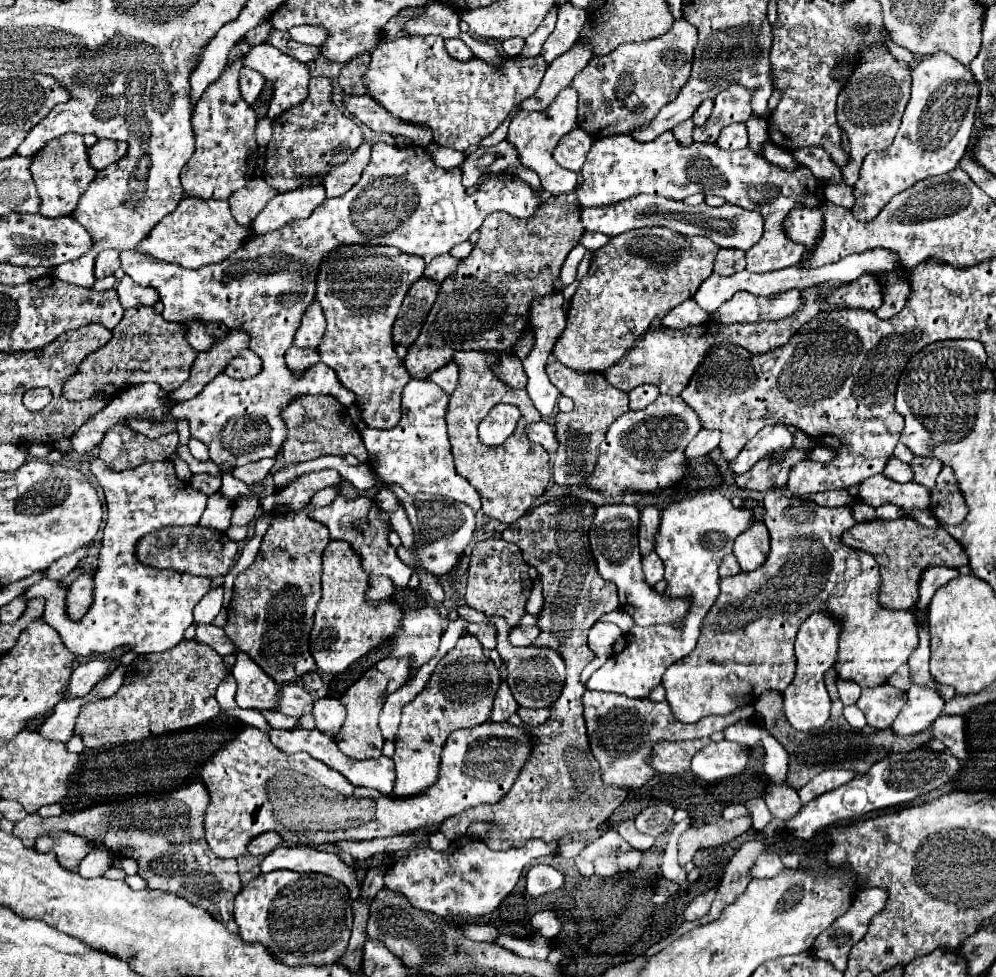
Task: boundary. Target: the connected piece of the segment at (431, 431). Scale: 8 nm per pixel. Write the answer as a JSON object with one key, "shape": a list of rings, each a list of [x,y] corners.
{"shape":[[[412,379],[402,391],[402,417],[398,429],[364,429],[362,439],[368,449],[368,465],[378,471],[384,483],[400,485],[406,493],[434,493],[462,501],[470,509],[480,509],[480,493],[454,469],[454,457],[446,433],[448,393],[430,379]]]}

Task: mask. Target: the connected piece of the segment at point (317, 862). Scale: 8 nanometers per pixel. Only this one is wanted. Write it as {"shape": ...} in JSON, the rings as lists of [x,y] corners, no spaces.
{"shape":[[[280,845],[270,855],[264,857],[260,869],[262,869],[262,873],[270,873],[276,869],[290,869],[290,871],[298,871],[298,873],[312,871],[312,873],[330,875],[348,887],[352,899],[360,897],[356,871],[352,867],[348,867],[338,855],[318,851],[308,845]]]}

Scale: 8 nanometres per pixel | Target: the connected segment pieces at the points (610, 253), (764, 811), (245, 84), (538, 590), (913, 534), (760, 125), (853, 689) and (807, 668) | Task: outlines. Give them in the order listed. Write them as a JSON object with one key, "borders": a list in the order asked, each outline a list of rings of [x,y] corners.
{"borders":[[[[662,227],[634,229],[630,233],[612,237],[604,247],[594,251],[594,265],[590,265],[586,277],[582,277],[578,283],[568,311],[566,329],[556,341],[552,355],[568,369],[604,373],[610,365],[618,363],[626,355],[638,337],[648,331],[652,319],[662,319],[676,305],[694,297],[700,283],[712,275],[718,249],[720,247],[706,237],[686,237]]],[[[757,797],[750,799],[744,805],[746,805],[746,809],[752,815],[752,828],[755,830],[764,829],[772,821],[772,815],[770,815],[770,811],[766,807],[764,798]]],[[[248,67],[240,69],[240,91],[242,91],[242,97],[246,103],[252,105],[256,101],[256,97],[260,95],[262,87],[264,87],[264,77],[260,73],[254,73]]],[[[538,579],[532,587],[532,593],[530,593],[530,599],[528,599],[528,605],[526,605],[526,613],[538,615],[540,609],[542,609],[542,583]]],[[[900,517],[894,521],[864,521],[856,523],[842,535],[842,543],[854,549],[864,549],[874,555],[880,565],[880,603],[888,609],[912,609],[918,599],[918,581],[926,565],[946,565],[946,567],[960,567],[968,563],[968,557],[960,543],[950,537],[950,533],[942,527],[922,527],[910,517]]],[[[750,117],[746,121],[746,129],[748,129],[748,147],[754,151],[754,153],[762,153],[762,145],[766,145],[768,141],[768,121],[762,119],[762,117]]],[[[838,681],[838,691],[840,691],[840,699],[845,707],[856,704],[861,695],[861,690],[861,687],[854,685],[852,681]]],[[[812,613],[800,627],[796,637],[796,675],[794,681],[786,687],[784,695],[784,715],[788,723],[798,731],[808,731],[814,727],[822,727],[830,715],[830,697],[824,687],[824,673],[834,665],[836,649],[838,649],[838,621],[828,617],[826,613]]]]}

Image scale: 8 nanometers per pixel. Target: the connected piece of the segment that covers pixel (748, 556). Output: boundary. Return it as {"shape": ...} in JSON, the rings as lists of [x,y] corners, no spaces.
{"shape":[[[754,521],[746,533],[740,533],[734,543],[734,555],[740,563],[742,571],[754,571],[758,569],[770,551],[770,537],[768,529],[762,521]]]}

